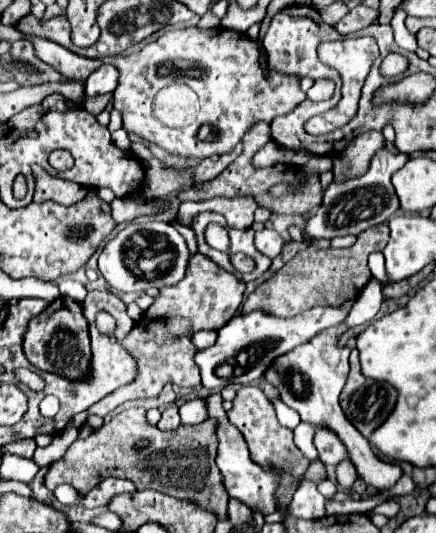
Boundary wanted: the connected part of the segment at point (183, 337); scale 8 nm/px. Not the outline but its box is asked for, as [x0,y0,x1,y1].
[65,253,245,430]

